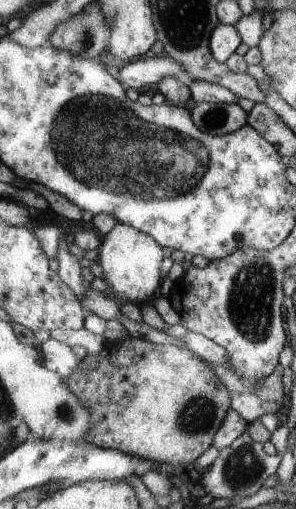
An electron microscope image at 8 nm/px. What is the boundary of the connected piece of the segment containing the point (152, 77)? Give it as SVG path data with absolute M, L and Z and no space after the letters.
M154 56L126 64L119 72L118 80L124 88L137 90L148 84L159 85L160 80L168 76L185 77L184 66L170 56Z

